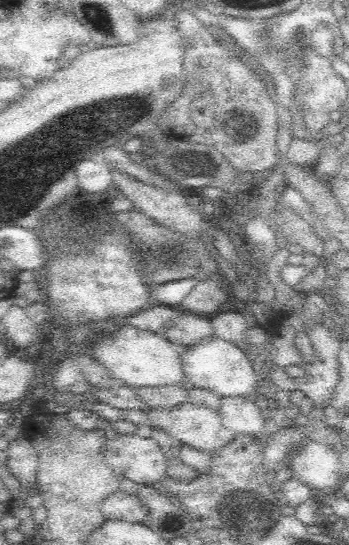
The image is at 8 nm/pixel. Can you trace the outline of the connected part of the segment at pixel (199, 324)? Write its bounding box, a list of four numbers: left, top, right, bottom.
[164,314,214,347]

